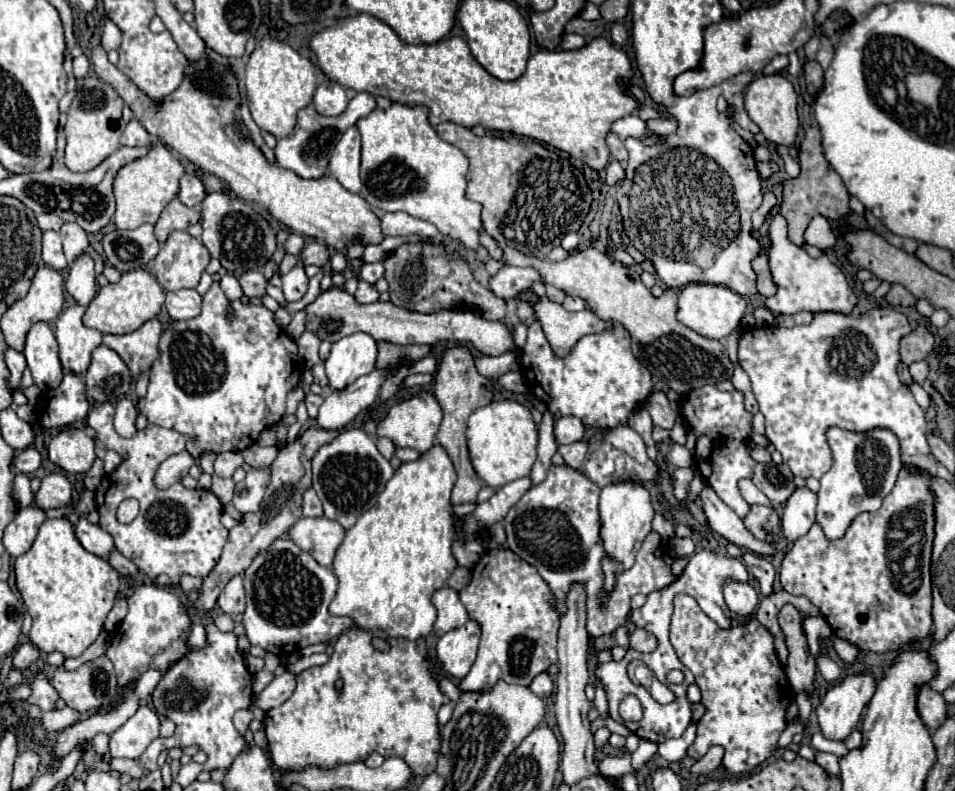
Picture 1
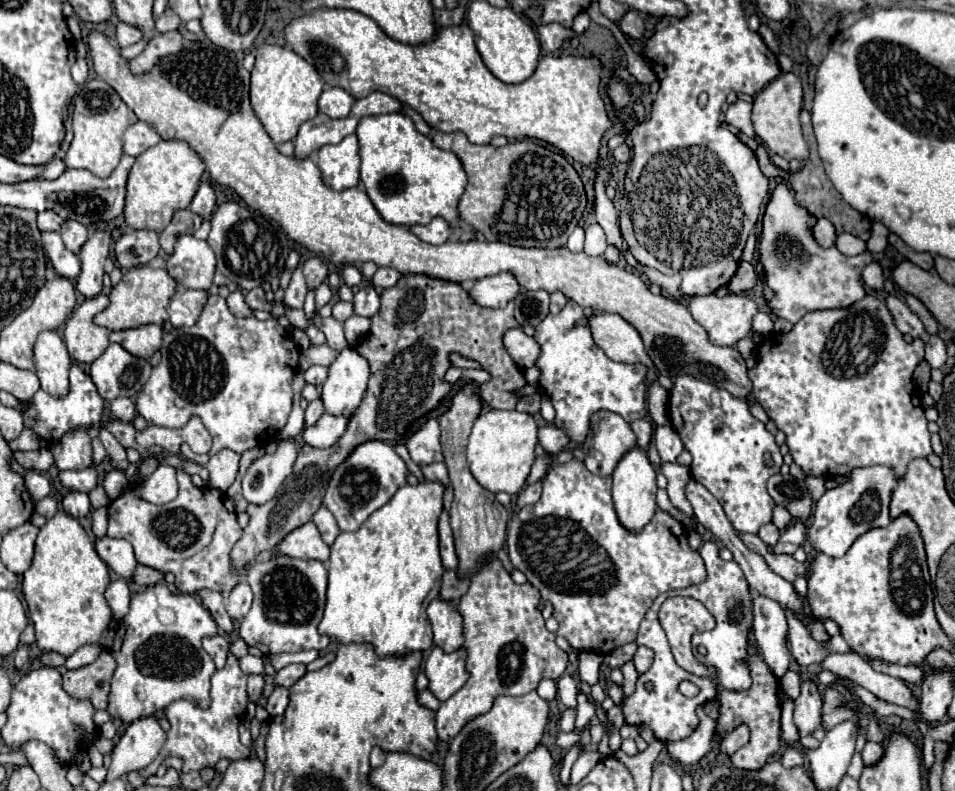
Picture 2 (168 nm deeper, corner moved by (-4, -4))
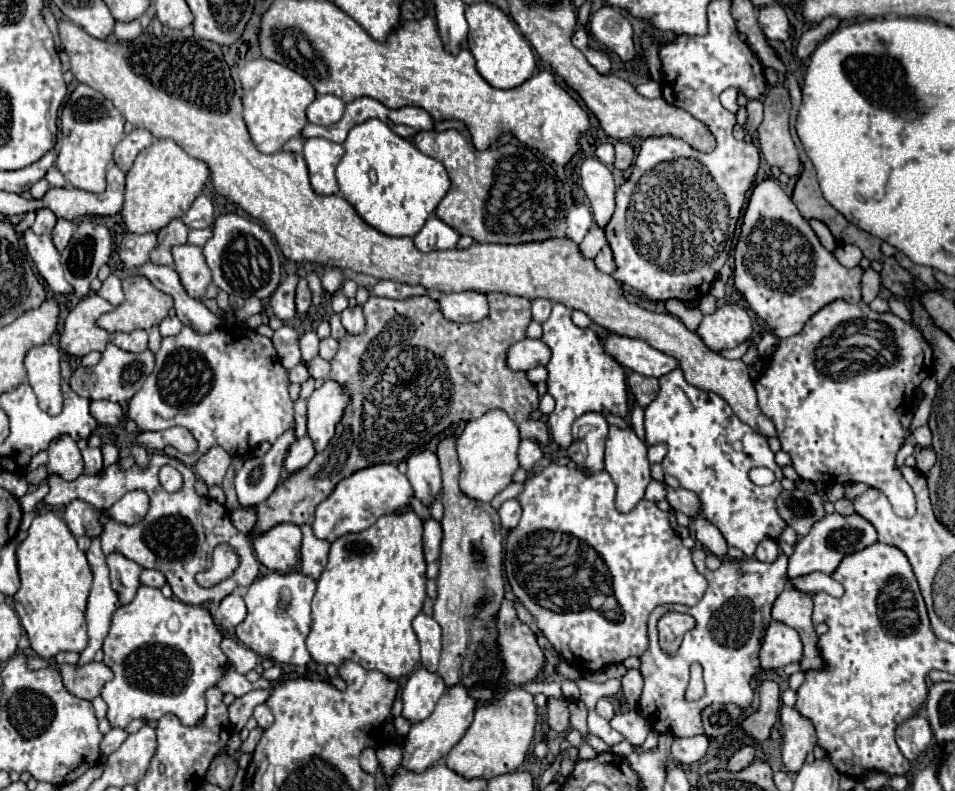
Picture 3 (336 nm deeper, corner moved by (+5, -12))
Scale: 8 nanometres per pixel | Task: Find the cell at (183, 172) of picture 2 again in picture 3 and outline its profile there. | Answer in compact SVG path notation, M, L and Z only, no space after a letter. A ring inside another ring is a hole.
M155 140L149 148L139 152L131 170L127 172L125 204L121 210L127 230L135 234L159 232L171 220L181 218L201 194L207 178L209 166L203 160L191 158L173 140Z

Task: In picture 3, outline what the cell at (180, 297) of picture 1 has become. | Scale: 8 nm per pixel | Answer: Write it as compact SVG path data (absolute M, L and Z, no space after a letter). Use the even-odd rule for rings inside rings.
M173 316L173 318L165 318L161 324L159 324L159 328L161 328L161 336L175 336L175 334L179 334L181 332L181 328L183 328L183 324L179 322L179 318L177 316Z

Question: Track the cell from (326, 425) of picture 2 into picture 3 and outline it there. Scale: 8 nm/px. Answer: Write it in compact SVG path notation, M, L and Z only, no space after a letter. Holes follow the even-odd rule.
M303 436L299 438L287 452L287 458L283 462L283 468L287 470L287 474L293 474L297 472L299 468L305 468L315 456L315 450L313 450L313 442L309 436Z

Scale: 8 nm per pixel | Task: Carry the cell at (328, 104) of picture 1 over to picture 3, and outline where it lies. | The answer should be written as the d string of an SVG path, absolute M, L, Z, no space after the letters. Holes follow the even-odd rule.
M323 94L323 96L317 96L309 104L309 108L307 108L307 120L311 124L329 126L329 124L335 124L335 122L341 120L343 110L345 110L345 102L341 98L331 96L331 94Z

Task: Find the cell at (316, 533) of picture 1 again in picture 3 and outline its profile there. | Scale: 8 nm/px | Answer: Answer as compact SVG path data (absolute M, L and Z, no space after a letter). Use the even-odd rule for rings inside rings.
M281 522L253 538L259 562L275 572L291 572L299 566L301 530L295 524Z

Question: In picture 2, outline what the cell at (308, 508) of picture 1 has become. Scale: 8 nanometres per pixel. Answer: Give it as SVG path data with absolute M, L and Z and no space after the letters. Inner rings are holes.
M324 504L318 508L318 512L314 514L314 524L318 526L318 530L322 532L322 536L324 536L324 540L328 540L328 542L332 542L338 534L340 534L340 528L338 528L338 524L336 524L336 520L334 520L334 516L328 512L328 508L324 508Z

